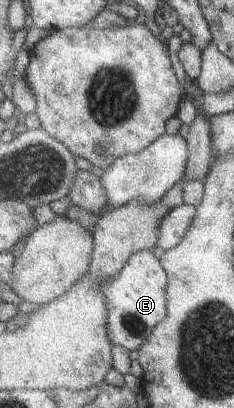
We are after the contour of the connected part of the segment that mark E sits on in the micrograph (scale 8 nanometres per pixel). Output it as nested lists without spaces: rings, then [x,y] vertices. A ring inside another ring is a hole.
[[[151,251],[133,254],[119,276],[107,280],[101,288],[109,300],[108,328],[111,342],[126,350],[138,351],[155,326],[167,318],[168,275],[160,260]]]

